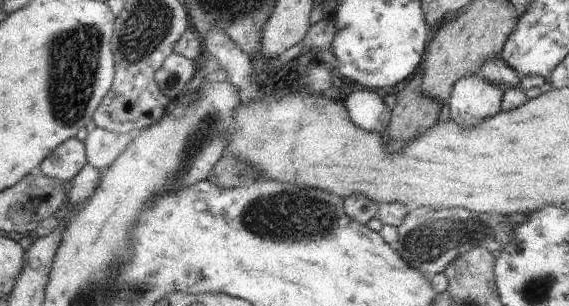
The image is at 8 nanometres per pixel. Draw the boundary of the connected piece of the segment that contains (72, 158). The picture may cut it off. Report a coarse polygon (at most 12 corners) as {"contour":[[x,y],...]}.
{"contour":[[75,137],[59,146],[40,171],[65,183],[89,163],[86,141]]}

